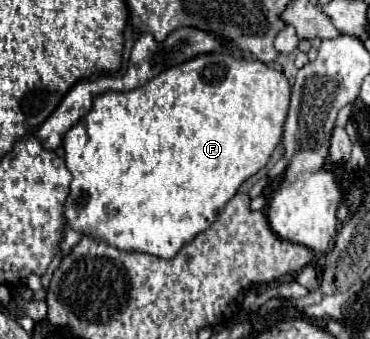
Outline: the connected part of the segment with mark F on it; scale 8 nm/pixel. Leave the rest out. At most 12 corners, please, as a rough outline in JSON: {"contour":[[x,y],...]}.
{"contour":[[197,56],[97,94],[65,226],[173,258],[283,136],[291,86]]}

